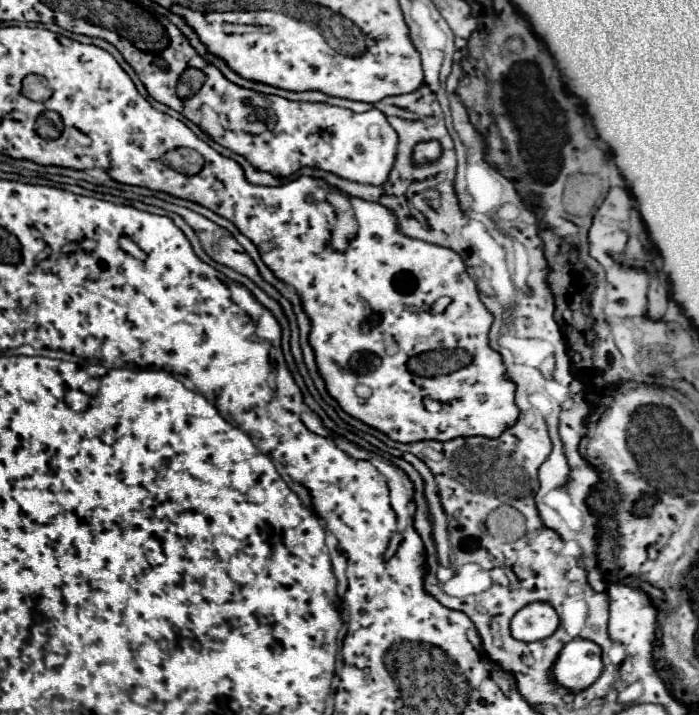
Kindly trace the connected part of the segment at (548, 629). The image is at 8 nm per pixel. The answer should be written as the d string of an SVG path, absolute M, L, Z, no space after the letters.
M529 603L511 619L511 635L519 641L541 641L557 627L559 617L549 603Z

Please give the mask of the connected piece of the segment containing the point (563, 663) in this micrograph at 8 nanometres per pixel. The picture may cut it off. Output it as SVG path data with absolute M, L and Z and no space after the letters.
M573 639L553 663L553 679L563 689L577 693L587 689L603 671L601 649L593 641Z

